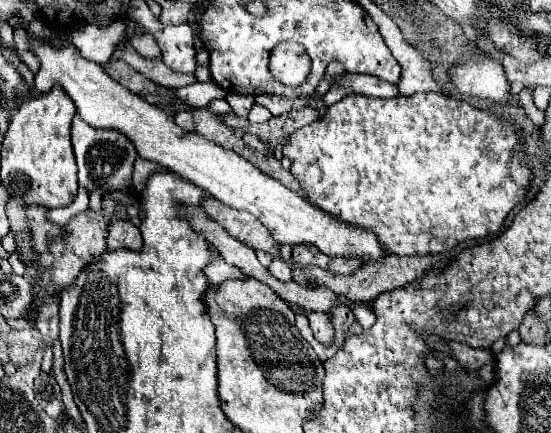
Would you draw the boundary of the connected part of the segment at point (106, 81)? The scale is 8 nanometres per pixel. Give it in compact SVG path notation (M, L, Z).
M34 39L30 41L30 45L42 63L34 79L34 87L40 93L48 93L56 83L62 85L70 99L76 103L78 115L84 117L84 121L96 127L124 131L124 135L134 141L140 157L156 161L170 171L176 171L180 177L192 181L224 205L250 211L262 221L262 225L270 231L278 245L308 243L316 245L322 253L330 257L358 257L362 263L380 261L386 255L374 233L356 229L350 223L310 205L302 197L296 197L296 193L280 185L280 181L264 175L260 169L256 169L252 163L232 153L230 149L224 149L200 137L198 133L182 131L170 115L146 103L140 95L130 93L118 81L112 81L102 65L84 59L74 45L66 43L62 49L56 49L48 43Z

